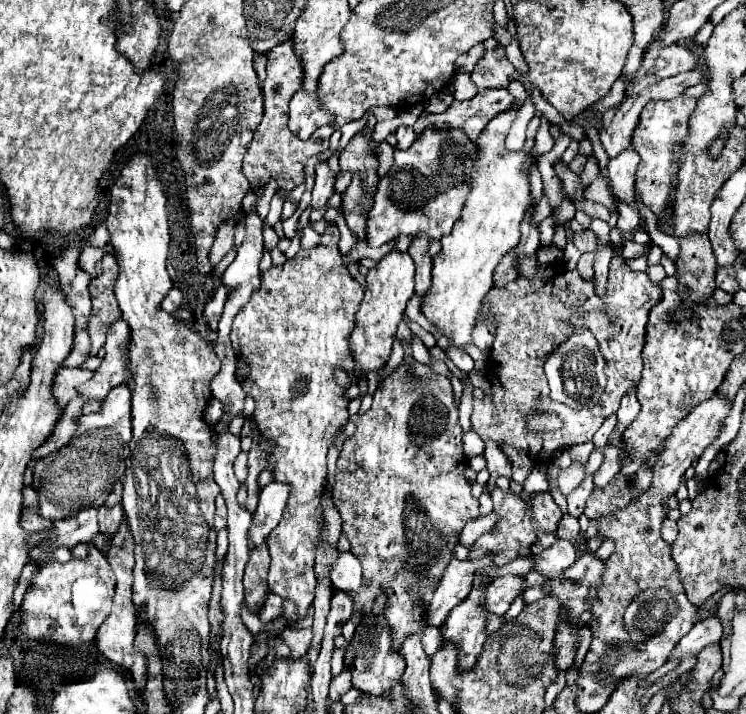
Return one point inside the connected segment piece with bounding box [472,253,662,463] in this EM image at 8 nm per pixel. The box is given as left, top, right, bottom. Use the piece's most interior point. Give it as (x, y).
(532, 317)

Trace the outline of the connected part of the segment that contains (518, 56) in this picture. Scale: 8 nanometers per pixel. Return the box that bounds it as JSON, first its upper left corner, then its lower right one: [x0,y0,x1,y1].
[506,39,526,71]

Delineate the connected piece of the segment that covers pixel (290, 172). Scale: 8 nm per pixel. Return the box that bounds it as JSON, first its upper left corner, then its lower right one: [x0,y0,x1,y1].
[244,39,334,191]

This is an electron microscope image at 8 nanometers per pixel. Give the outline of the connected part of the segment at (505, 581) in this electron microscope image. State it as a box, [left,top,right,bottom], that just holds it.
[486,575,526,615]

